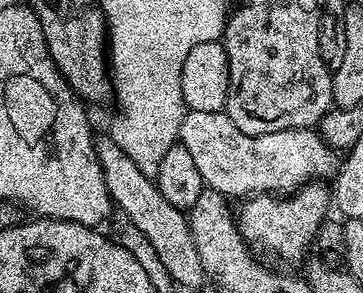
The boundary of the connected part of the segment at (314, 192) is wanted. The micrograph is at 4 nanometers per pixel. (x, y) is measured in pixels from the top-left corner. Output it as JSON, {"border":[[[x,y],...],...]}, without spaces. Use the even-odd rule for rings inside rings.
{"border":[[[308,183],[290,195],[261,193],[248,196],[242,202],[244,205],[237,209],[237,224],[243,240],[260,254],[272,253],[279,261],[302,262],[312,252],[315,236],[328,220],[330,213],[327,212],[333,209],[332,190],[323,185],[326,184]]]}

